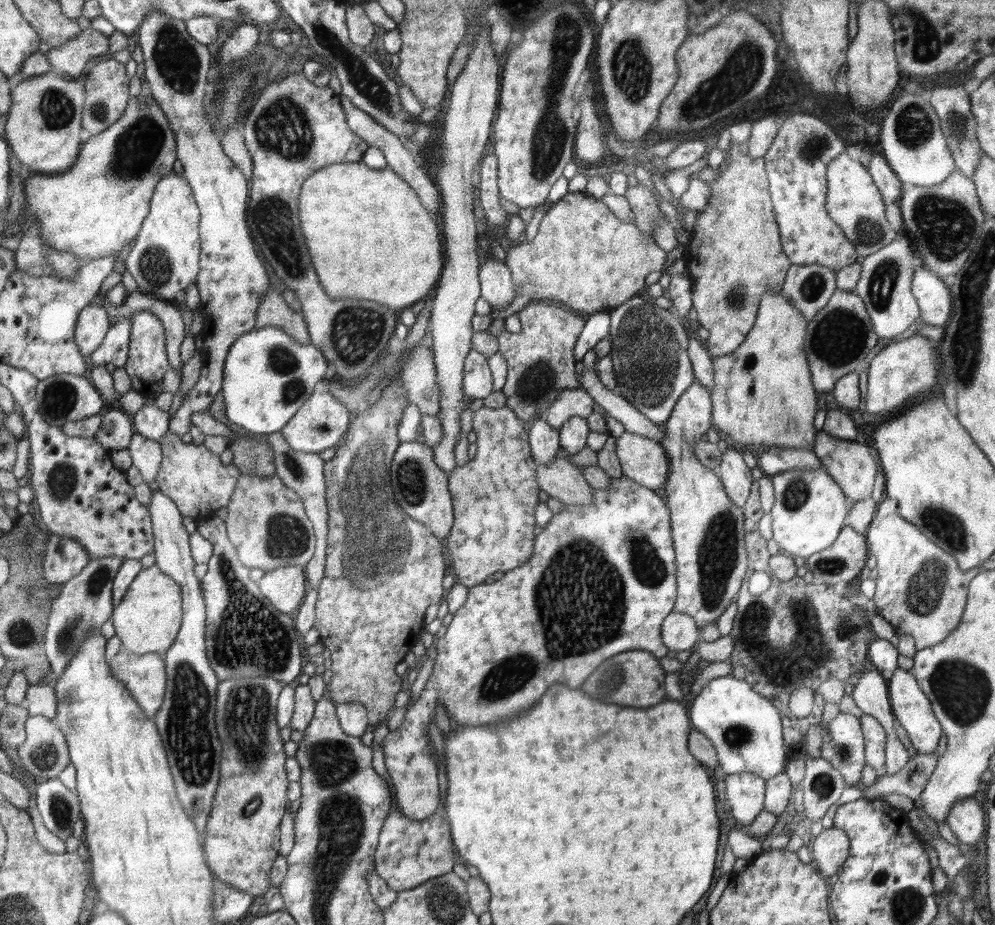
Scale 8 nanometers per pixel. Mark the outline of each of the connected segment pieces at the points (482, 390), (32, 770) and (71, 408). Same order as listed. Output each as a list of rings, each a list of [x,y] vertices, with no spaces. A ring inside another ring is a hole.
[[[472,349],[464,361],[462,373],[464,396],[467,401],[484,400],[492,394],[492,376],[488,358]]]
[[[29,716],[25,722],[25,741],[17,748],[21,766],[34,781],[57,778],[70,763],[64,733],[53,720]]]
[[[70,374],[57,375],[40,381],[37,384],[35,397],[38,412],[53,430],[59,430],[65,422],[98,414],[102,410],[102,404],[104,404],[104,396],[96,390],[92,383],[82,376]]]

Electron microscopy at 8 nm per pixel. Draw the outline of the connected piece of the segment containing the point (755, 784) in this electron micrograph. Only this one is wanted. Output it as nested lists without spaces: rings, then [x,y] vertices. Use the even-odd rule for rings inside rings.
[[[750,772],[730,774],[725,780],[728,806],[738,826],[750,825],[764,807],[764,778]]]

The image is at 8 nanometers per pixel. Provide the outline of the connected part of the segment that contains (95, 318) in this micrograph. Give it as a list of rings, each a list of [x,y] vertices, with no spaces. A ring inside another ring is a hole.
[[[86,306],[78,316],[75,327],[75,344],[82,356],[93,354],[102,345],[111,322],[100,306]]]

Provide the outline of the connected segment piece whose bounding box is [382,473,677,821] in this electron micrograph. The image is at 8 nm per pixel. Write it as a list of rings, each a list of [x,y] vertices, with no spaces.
[[[621,473],[619,478],[611,478],[611,487],[608,490],[598,490],[593,489],[593,502],[587,504],[586,506],[578,506],[577,504],[563,504],[563,509],[556,514],[553,514],[553,517],[550,519],[550,522],[543,528],[542,532],[535,536],[535,541],[533,544],[534,550],[532,556],[528,559],[528,562],[525,562],[522,566],[518,568],[506,571],[504,576],[500,580],[496,580],[494,584],[478,584],[472,586],[468,589],[466,602],[453,614],[452,622],[447,626],[446,633],[443,637],[440,637],[438,640],[438,645],[436,645],[436,650],[438,651],[438,657],[433,663],[433,671],[429,676],[427,683],[425,684],[424,690],[420,693],[420,696],[415,698],[415,701],[409,705],[409,709],[406,711],[404,720],[401,722],[400,728],[398,730],[392,730],[388,733],[386,738],[383,740],[383,753],[385,756],[385,767],[387,768],[388,774],[390,774],[390,782],[394,786],[394,798],[396,798],[396,806],[400,809],[400,813],[408,819],[415,819],[420,821],[421,819],[429,818],[434,815],[434,812],[437,811],[439,806],[439,785],[438,785],[438,769],[434,761],[434,757],[431,753],[431,747],[428,744],[428,726],[430,720],[435,716],[434,708],[438,702],[444,704],[445,711],[447,714],[452,714],[452,718],[457,722],[458,726],[476,726],[478,724],[494,724],[494,722],[500,722],[500,720],[506,720],[518,712],[526,712],[530,706],[534,706],[538,702],[538,698],[546,692],[546,689],[554,683],[564,683],[566,686],[569,686],[571,689],[578,689],[584,680],[596,670],[596,666],[600,666],[604,660],[608,660],[610,656],[614,654],[620,654],[620,652],[626,652],[631,650],[645,650],[649,653],[652,653],[657,659],[662,658],[668,654],[669,648],[666,648],[666,645],[662,642],[661,637],[661,628],[664,619],[673,611],[675,600],[677,599],[677,566],[675,561],[675,548],[673,545],[673,538],[671,537],[671,518],[670,511],[668,510],[665,499],[662,499],[657,493],[648,487],[642,486],[640,483],[634,482],[631,478],[628,478],[625,474]]]

